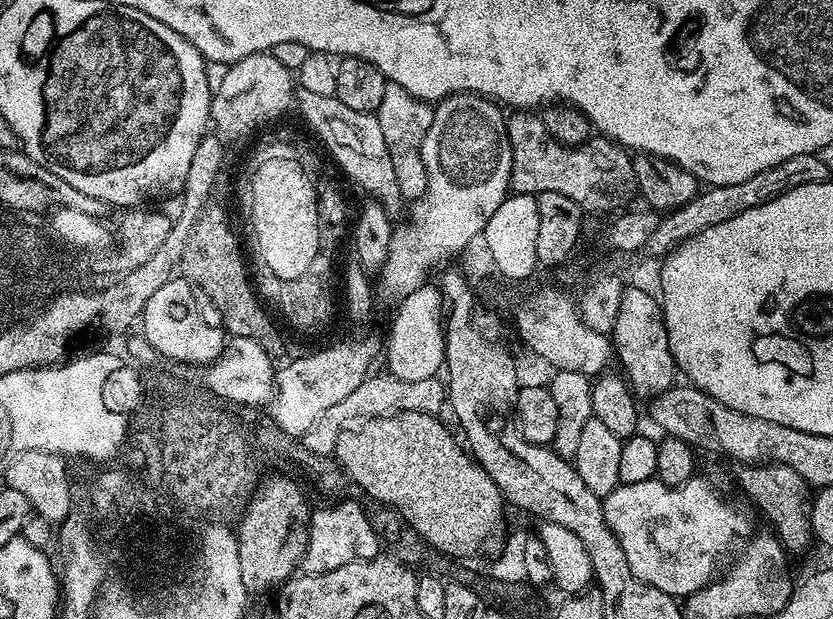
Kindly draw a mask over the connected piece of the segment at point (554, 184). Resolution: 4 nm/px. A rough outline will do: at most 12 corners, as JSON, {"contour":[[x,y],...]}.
{"contour":[[539,115],[507,117],[513,193],[566,194],[585,213],[638,192],[614,140],[568,147]]}

